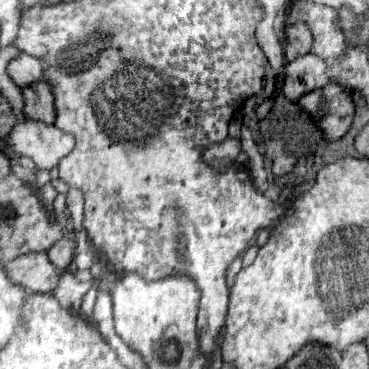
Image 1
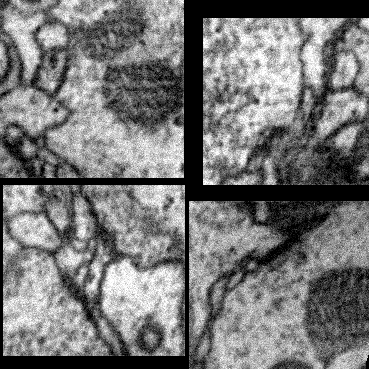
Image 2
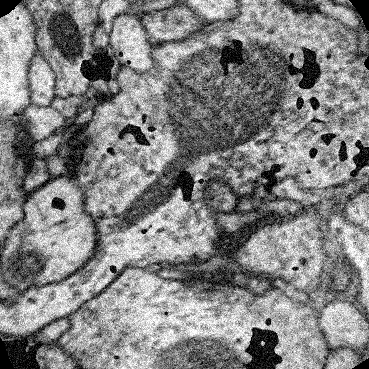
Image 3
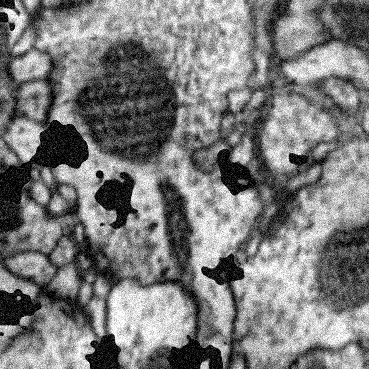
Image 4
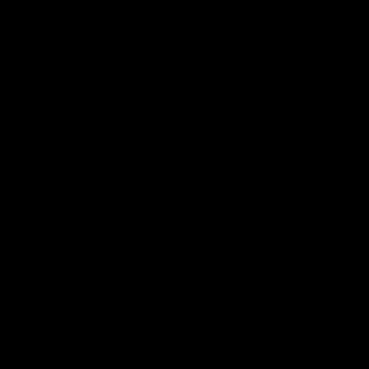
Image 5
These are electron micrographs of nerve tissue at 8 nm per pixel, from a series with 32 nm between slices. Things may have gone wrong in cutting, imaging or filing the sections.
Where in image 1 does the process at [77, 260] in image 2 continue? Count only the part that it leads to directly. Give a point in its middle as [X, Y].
[70, 293]

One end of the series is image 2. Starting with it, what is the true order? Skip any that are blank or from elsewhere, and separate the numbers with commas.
2, 1, 4, 3

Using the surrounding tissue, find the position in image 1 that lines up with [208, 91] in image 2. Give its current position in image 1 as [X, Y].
[177, 70]

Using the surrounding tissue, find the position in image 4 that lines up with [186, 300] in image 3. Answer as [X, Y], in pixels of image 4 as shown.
[285, 242]

